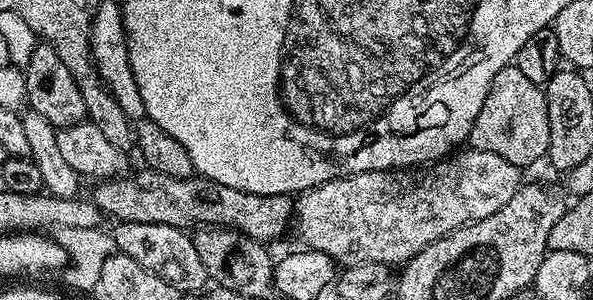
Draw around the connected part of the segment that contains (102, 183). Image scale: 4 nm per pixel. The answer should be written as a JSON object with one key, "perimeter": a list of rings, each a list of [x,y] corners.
{"perimeter":[[[142,170],[136,176],[120,174],[110,180],[100,180],[94,186],[95,196],[93,203],[108,217],[116,216],[116,221],[122,222],[157,222],[165,226],[195,230],[200,226],[218,226],[230,228],[233,232],[239,232],[247,237],[248,241],[258,242],[264,246],[270,245],[270,240],[279,240],[293,224],[293,200],[286,196],[262,196],[245,190],[233,190],[229,186],[221,186],[221,182],[213,182],[206,178],[192,178],[190,180],[178,180],[169,178],[160,172]]]}

